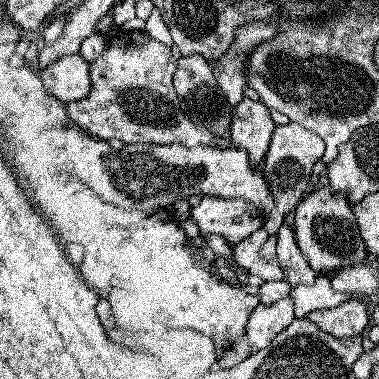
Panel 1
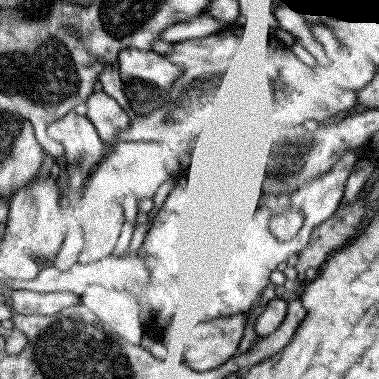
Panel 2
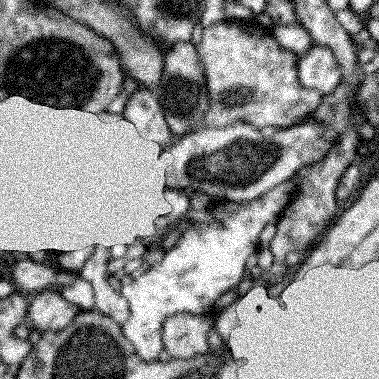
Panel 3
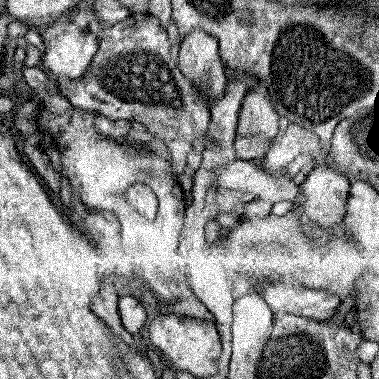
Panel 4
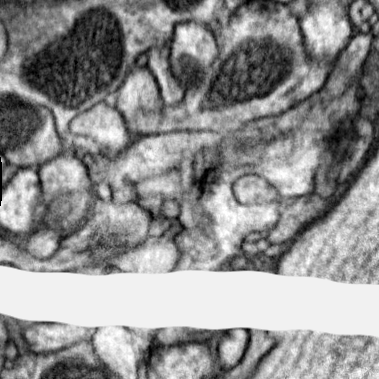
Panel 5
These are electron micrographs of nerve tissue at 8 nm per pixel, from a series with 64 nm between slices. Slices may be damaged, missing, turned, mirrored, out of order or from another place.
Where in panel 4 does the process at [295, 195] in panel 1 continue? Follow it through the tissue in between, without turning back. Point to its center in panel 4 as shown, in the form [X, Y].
[291, 143]

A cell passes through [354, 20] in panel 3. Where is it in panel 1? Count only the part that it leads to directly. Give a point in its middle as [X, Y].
[52, 31]

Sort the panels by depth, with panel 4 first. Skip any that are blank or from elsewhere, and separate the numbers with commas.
4, 5, 2, 1, 3

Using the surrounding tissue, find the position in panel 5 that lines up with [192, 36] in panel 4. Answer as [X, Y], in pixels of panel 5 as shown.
[202, 25]

